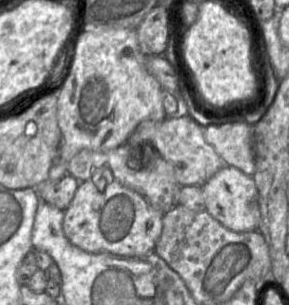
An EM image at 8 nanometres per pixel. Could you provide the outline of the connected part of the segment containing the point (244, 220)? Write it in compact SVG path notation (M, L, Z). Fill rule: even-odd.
M224 165L201 188L205 210L220 224L234 232L257 231L260 210L258 190L252 176L246 175L235 167Z

